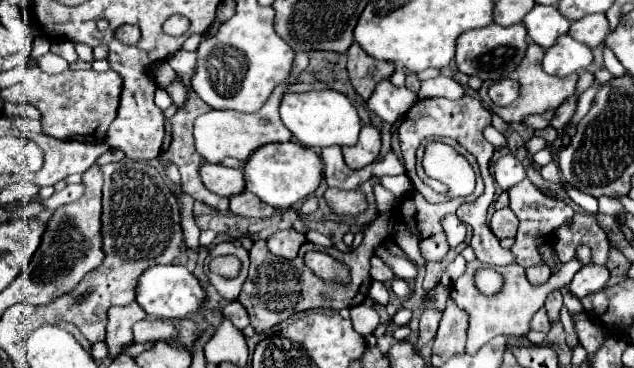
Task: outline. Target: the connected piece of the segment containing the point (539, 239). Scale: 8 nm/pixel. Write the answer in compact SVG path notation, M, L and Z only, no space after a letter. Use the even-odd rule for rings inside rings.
M523 180L521 184L513 186L509 190L509 198L511 198L511 210L517 214L519 218L519 232L515 236L515 244L511 246L511 252L515 256L515 262L523 268L529 266L537 266L537 264L545 264L539 246L545 242L551 242L555 230L565 224L567 218L571 218L575 212L571 206L567 206L563 200L555 200L551 196L545 196L537 186L533 186L529 180Z

